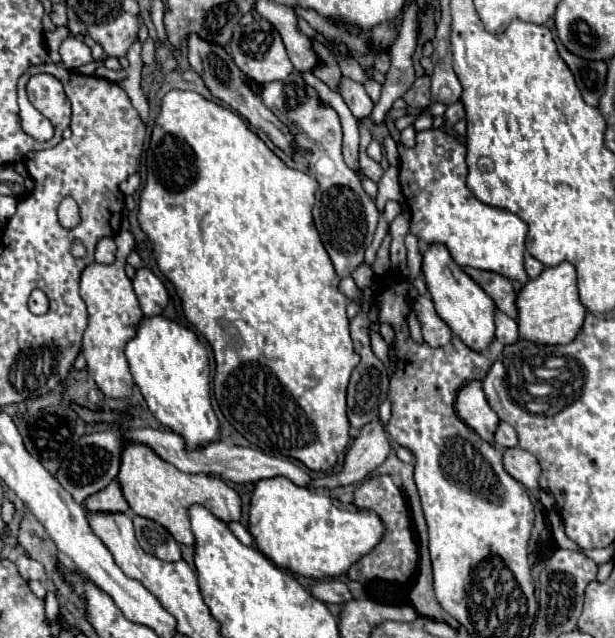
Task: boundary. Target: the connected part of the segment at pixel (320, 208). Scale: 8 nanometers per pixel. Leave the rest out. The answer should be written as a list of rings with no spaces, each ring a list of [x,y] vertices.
[[[293,72],[287,80],[265,84],[261,100],[291,130],[291,146],[309,162],[309,170],[319,182],[313,204],[315,228],[321,236],[321,242],[325,242],[323,246],[335,266],[337,276],[345,278],[363,262],[363,254],[371,244],[379,222],[379,212],[375,208],[375,202],[371,202],[371,198],[363,190],[357,174],[343,160],[341,122],[337,120],[337,112],[321,104],[319,94],[309,88],[297,72]]]

